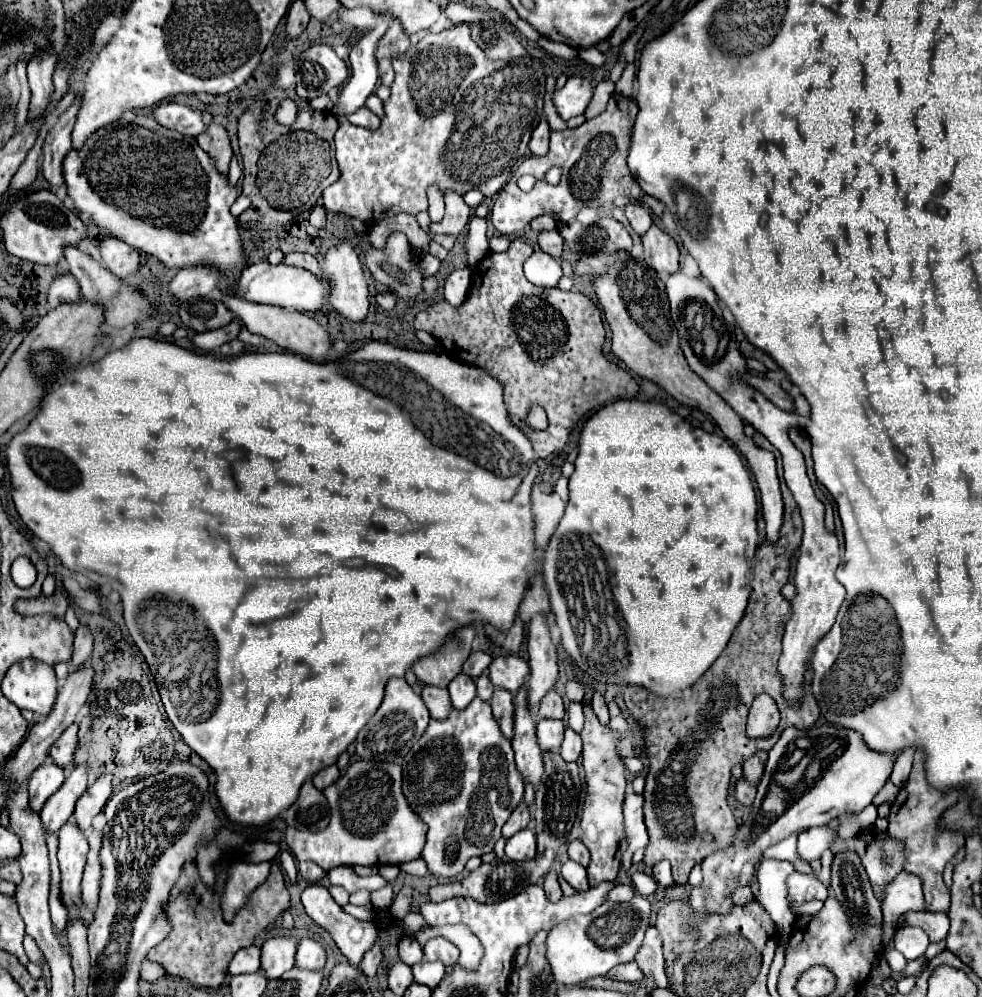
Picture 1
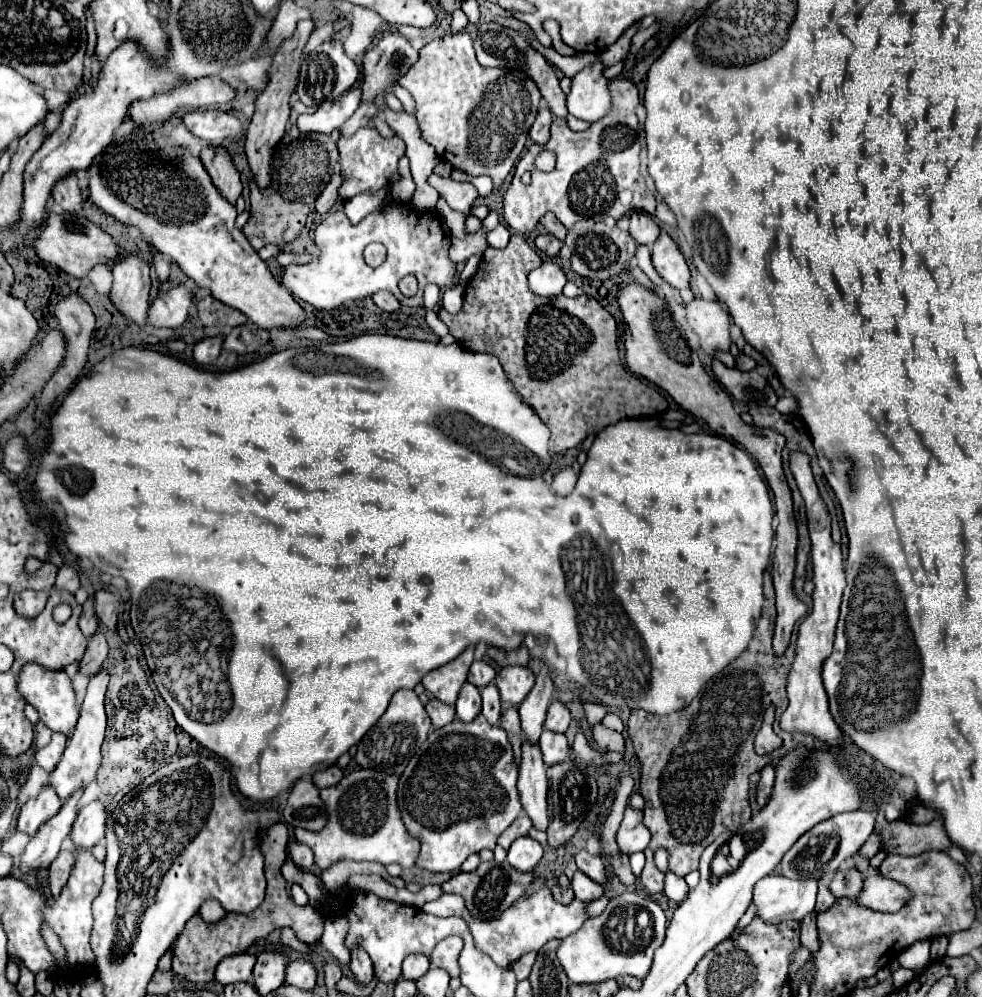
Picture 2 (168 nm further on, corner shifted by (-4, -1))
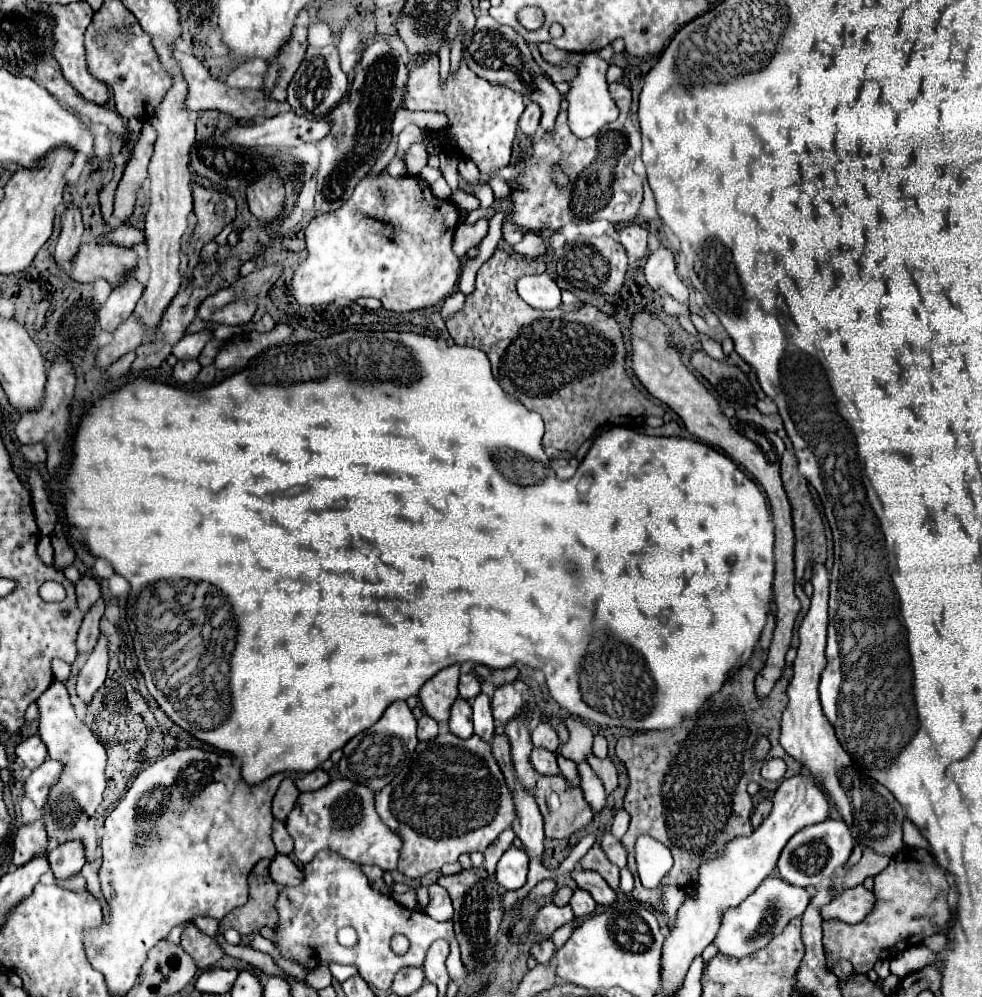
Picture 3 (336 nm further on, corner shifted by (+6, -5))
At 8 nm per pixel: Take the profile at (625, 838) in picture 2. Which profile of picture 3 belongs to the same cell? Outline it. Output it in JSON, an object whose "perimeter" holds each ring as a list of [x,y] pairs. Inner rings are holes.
{"perimeter":[[[605,832],[603,838],[601,838],[601,850],[607,854],[607,858],[609,858],[617,868],[625,868],[625,864],[627,864],[625,848],[623,848],[621,842],[619,842],[615,836],[611,836],[609,832]]]}

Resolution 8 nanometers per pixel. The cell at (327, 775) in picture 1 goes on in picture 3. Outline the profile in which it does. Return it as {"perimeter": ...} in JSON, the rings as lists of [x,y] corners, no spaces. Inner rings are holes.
{"perimeter":[[[321,768],[305,774],[303,778],[295,780],[295,786],[299,788],[299,792],[313,792],[313,790],[319,790],[321,786],[325,786],[329,782],[329,776],[327,772],[323,772]]]}

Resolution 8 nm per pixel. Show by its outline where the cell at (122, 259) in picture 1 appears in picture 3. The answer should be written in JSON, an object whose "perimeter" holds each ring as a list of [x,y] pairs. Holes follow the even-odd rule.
{"perimeter":[[[125,278],[121,286],[117,286],[109,300],[99,310],[99,324],[107,332],[115,332],[119,324],[123,324],[135,310],[137,300],[143,294],[143,286],[133,278]]]}

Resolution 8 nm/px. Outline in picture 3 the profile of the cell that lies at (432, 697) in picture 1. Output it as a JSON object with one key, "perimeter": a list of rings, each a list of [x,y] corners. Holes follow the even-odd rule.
{"perimeter":[[[425,714],[417,726],[417,738],[419,740],[433,740],[435,736],[437,736],[437,722]]]}

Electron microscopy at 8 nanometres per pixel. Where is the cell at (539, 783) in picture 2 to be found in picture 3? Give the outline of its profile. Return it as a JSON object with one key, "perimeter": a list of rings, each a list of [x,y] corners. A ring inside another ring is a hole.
{"perimeter":[[[517,788],[515,792],[515,806],[517,818],[513,822],[513,830],[517,838],[523,842],[523,850],[527,852],[529,860],[539,858],[543,860],[543,816],[533,800],[533,794],[527,790]]]}

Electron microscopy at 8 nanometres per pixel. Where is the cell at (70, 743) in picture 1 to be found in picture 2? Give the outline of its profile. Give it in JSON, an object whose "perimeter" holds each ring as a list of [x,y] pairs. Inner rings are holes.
{"perimeter":[[[53,734],[51,736],[51,742],[47,746],[43,746],[43,748],[37,750],[37,754],[35,754],[37,764],[41,768],[53,772],[55,766],[57,766],[57,762],[59,762],[59,758],[63,756],[65,744],[67,744],[67,736],[65,734]]]}

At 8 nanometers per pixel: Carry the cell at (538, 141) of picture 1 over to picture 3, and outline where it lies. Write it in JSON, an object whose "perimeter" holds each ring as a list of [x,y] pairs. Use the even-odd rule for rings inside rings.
{"perimeter":[[[529,102],[523,116],[519,118],[519,128],[523,134],[533,136],[539,128],[539,120],[541,120],[541,108],[535,102]]]}

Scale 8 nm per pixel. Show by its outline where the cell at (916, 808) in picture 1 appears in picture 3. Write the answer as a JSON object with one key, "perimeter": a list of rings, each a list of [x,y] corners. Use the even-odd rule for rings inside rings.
{"perimeter":[[[923,850],[897,852],[889,866],[875,876],[875,904],[873,910],[859,924],[823,922],[823,944],[829,962],[839,958],[855,964],[855,972],[867,974],[869,968],[881,958],[893,958],[907,950],[909,944],[921,944],[923,938],[941,932],[949,920],[947,906],[947,880],[941,868],[933,866],[933,858]]]}

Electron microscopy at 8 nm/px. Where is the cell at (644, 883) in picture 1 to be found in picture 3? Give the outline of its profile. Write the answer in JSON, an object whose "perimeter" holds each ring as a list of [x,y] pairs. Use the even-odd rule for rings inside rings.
{"perimeter":[[[595,842],[595,844],[589,848],[589,852],[581,858],[581,868],[583,868],[583,870],[595,870],[595,872],[599,872],[613,890],[619,888],[619,870],[617,870],[617,866],[613,866],[613,864],[605,858],[605,854],[601,854],[599,842]]]}

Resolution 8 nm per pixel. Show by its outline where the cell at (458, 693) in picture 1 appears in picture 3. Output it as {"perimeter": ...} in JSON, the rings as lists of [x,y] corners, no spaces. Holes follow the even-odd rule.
{"perimeter":[[[457,698],[451,708],[451,720],[449,728],[459,738],[471,738],[473,736],[473,720],[471,720],[471,704],[463,698]]]}

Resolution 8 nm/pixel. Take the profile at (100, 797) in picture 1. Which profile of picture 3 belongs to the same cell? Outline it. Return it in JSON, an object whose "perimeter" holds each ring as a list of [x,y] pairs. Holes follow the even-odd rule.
{"perimeter":[[[65,842],[49,852],[49,866],[55,878],[67,880],[81,872],[85,864],[85,850],[81,842]]]}

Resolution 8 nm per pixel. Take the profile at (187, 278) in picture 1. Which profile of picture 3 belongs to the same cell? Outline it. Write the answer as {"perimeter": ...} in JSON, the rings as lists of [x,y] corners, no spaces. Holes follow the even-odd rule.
{"perimeter":[[[129,318],[125,320],[115,332],[113,332],[113,340],[99,348],[97,352],[97,368],[107,368],[111,366],[115,360],[119,360],[123,354],[135,350],[141,344],[145,330],[141,330],[141,326],[137,326],[137,318]]]}

